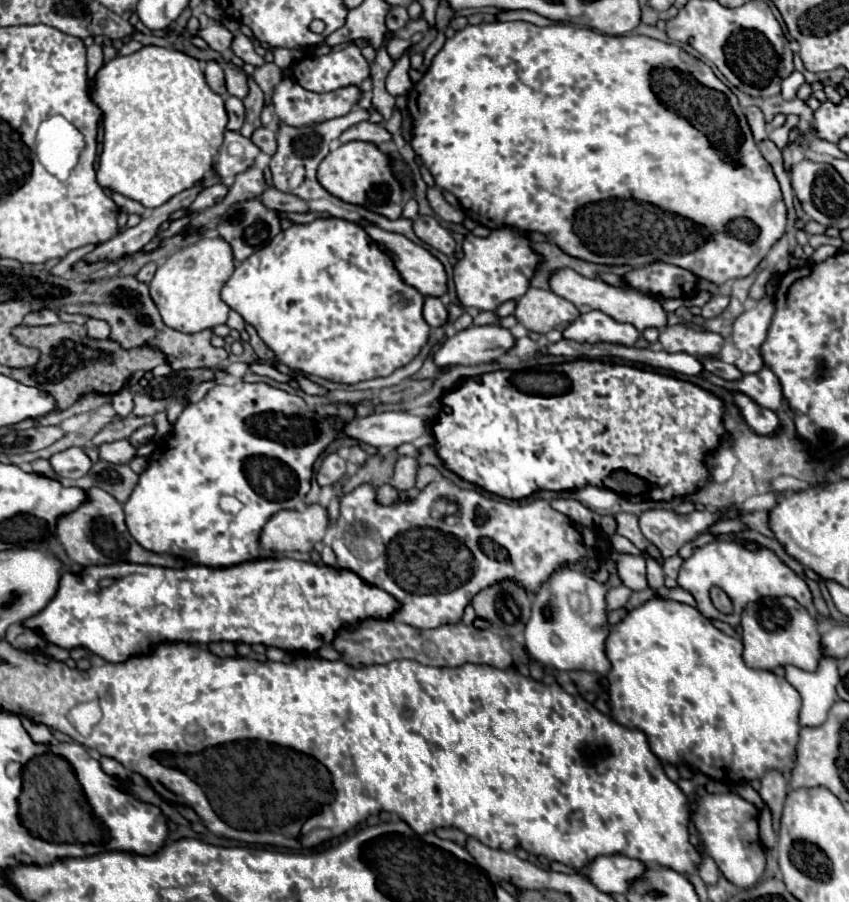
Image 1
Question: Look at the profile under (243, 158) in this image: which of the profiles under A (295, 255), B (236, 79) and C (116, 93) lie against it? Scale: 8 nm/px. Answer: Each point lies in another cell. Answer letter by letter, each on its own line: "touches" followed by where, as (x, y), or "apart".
A: apart
B: apart
C: touches (217, 151)

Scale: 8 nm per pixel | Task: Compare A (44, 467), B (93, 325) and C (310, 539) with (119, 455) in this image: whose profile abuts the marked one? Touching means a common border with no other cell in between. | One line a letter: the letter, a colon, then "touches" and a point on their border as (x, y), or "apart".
A: apart
B: apart
C: apart

